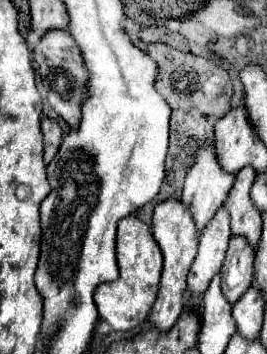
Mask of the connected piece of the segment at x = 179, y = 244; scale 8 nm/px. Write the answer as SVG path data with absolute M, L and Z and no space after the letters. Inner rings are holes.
M166 200L156 206L154 218L152 218L152 234L164 254L164 268L162 268L160 292L154 302L152 312L148 316L148 322L152 328L158 328L158 332L162 332L162 334L168 332L182 314L186 276L190 272L190 266L192 266L196 250L198 250L198 236L194 230L194 220L186 210L188 208L180 200Z

